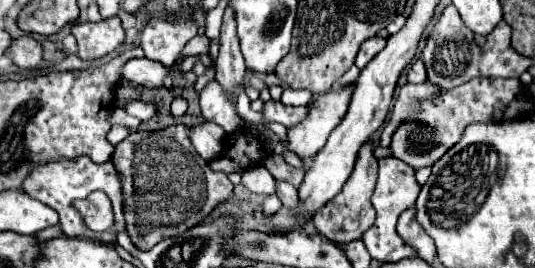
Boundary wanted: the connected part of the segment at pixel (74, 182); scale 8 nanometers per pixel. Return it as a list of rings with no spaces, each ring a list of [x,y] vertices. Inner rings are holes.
[[[74,158],[74,160],[60,160],[60,162],[48,162],[44,166],[38,166],[36,170],[32,170],[32,174],[28,174],[26,182],[20,188],[24,194],[28,194],[34,200],[40,200],[44,204],[48,204],[50,208],[54,208],[60,216],[60,226],[62,232],[66,236],[74,236],[74,238],[92,238],[92,240],[100,240],[100,242],[114,242],[116,240],[116,232],[124,230],[124,212],[122,212],[122,184],[114,172],[112,162],[104,162],[104,164],[94,164],[90,158]],[[94,190],[102,190],[108,194],[112,208],[114,208],[114,226],[106,232],[92,232],[84,220],[80,218],[80,212],[74,208],[74,200],[82,200],[88,198],[90,192]]]

